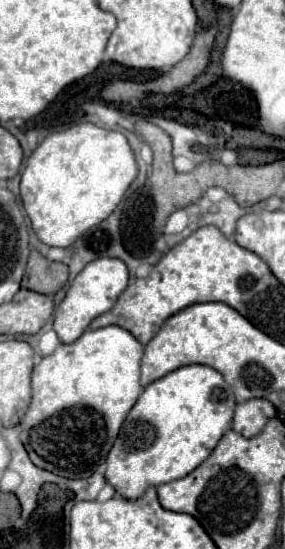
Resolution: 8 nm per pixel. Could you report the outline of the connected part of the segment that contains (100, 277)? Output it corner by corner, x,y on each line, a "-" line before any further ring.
96,258
92,260
70,284
64,300
60,302
56,314
54,314
54,330
60,338
60,342
70,344
76,338
82,336
82,332
88,328
88,324
104,314
106,310
110,310
114,306
114,302
118,300
118,296
126,290
128,286
128,268
122,260
118,258

